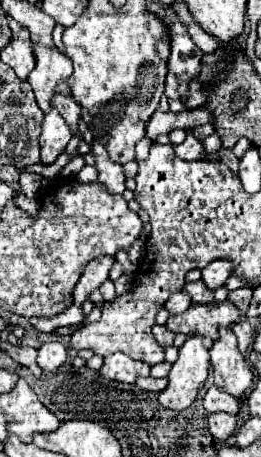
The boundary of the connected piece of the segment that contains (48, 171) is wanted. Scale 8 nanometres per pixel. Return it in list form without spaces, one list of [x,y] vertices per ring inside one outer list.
[[[63,153],[59,155],[57,160],[51,165],[45,166],[41,163],[37,163],[25,168],[18,169],[18,171],[20,173],[37,173],[46,178],[52,179],[62,171],[62,169],[70,160],[70,157],[66,153]]]

